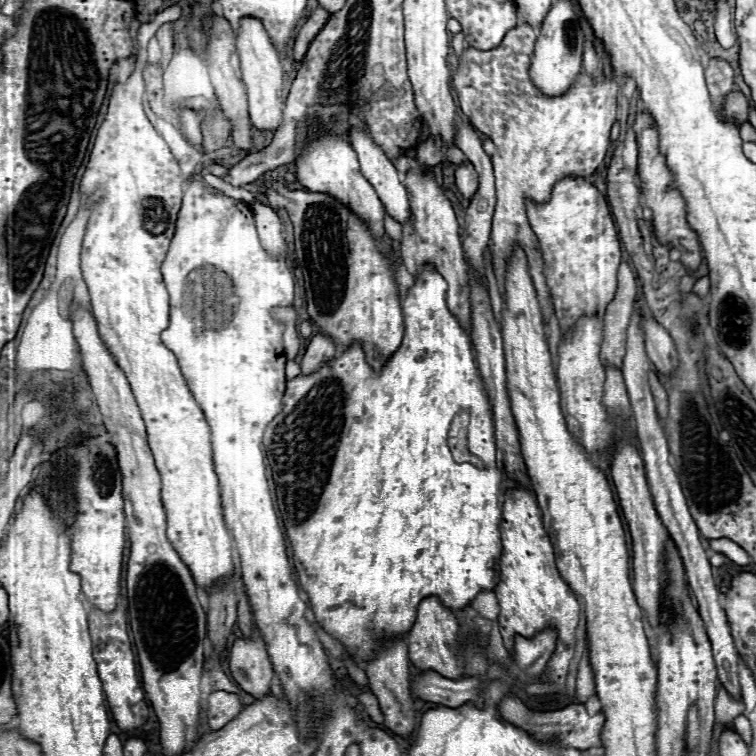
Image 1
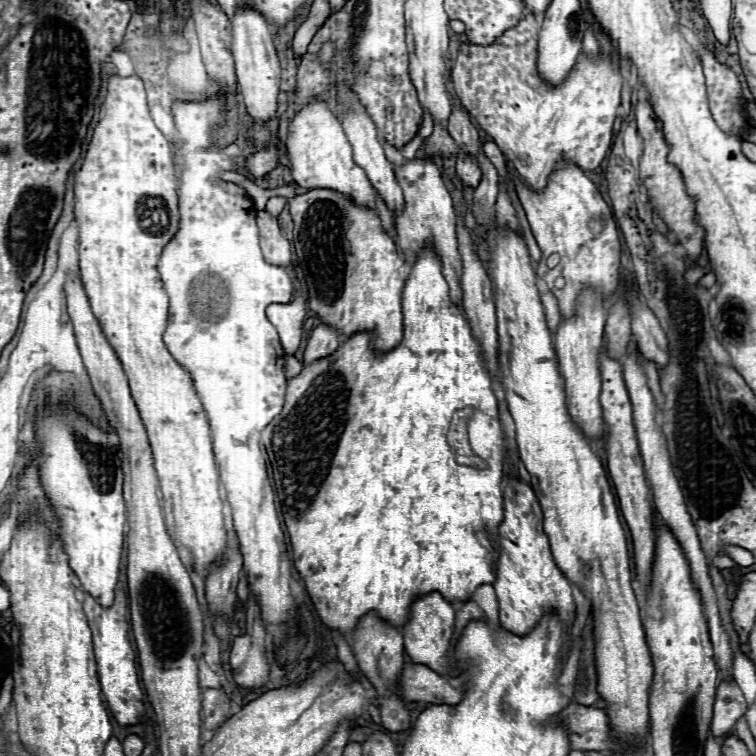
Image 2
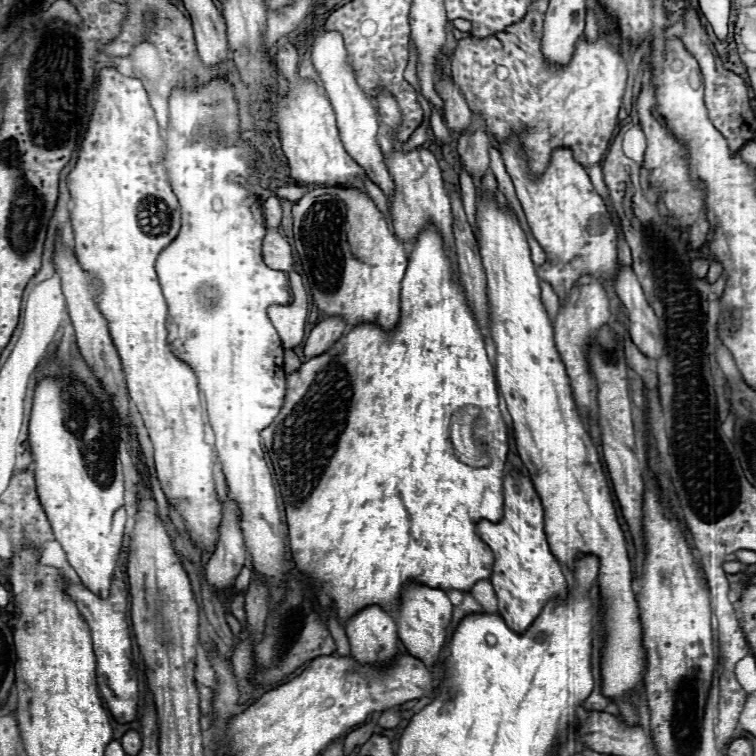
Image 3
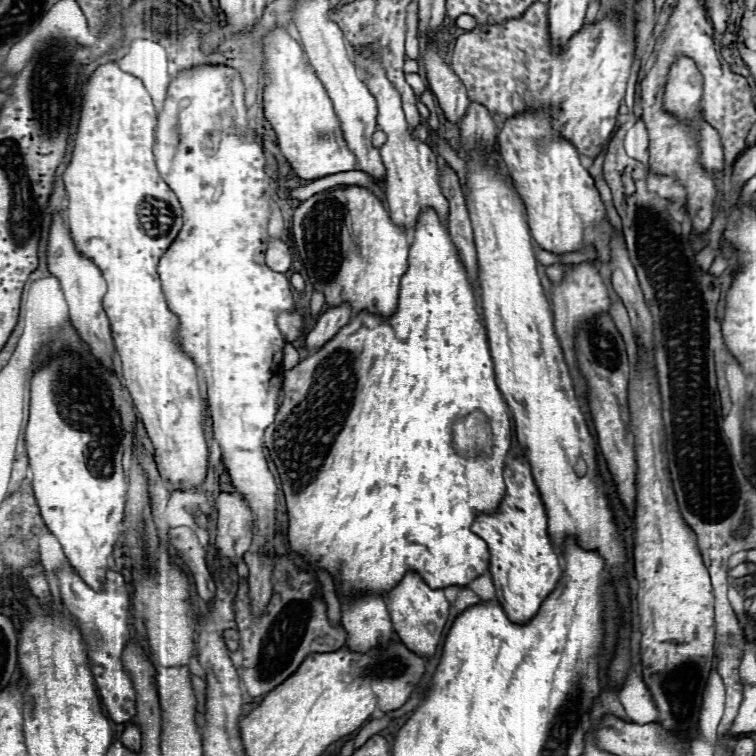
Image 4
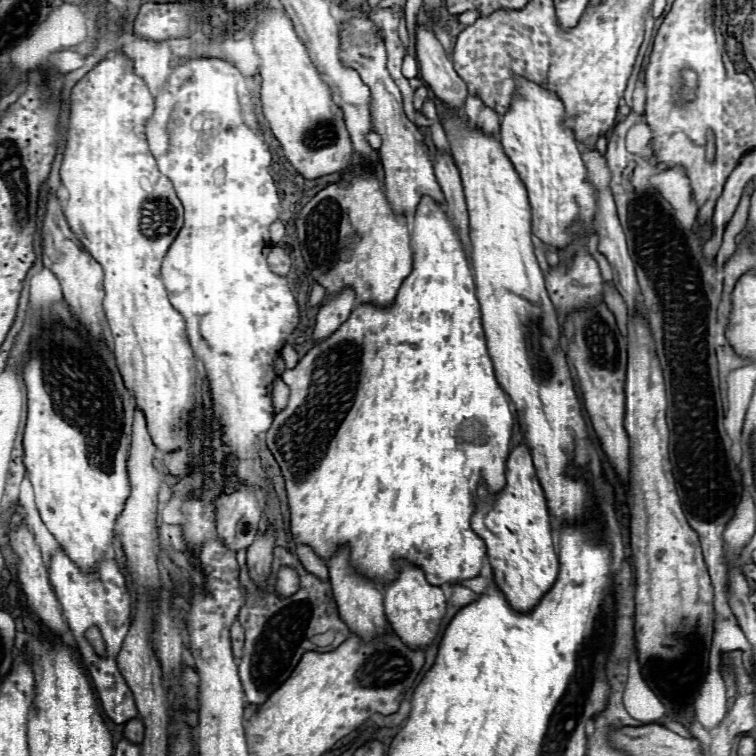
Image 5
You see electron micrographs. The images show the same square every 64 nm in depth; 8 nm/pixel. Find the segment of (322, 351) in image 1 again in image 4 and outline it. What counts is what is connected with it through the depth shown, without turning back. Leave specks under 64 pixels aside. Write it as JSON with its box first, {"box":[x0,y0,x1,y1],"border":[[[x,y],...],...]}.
{"box":[306,304,352,350],"border":[[[338,304],[334,308],[326,308],[314,326],[314,330],[306,336],[308,350],[322,348],[342,326],[346,326],[352,318],[352,308],[350,304]]]}

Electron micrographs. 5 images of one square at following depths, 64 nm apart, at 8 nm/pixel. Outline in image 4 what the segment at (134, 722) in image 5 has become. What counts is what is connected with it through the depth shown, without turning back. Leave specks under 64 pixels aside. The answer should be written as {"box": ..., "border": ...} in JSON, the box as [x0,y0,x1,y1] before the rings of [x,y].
{"box":[122,726,140,750],"border":[[[126,726],[124,734],[122,734],[122,744],[130,750],[138,750],[140,748],[140,728],[138,726]]]}

